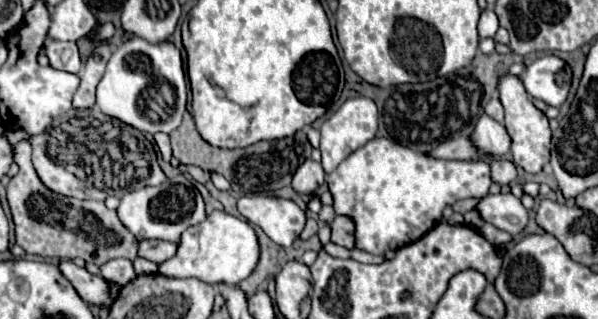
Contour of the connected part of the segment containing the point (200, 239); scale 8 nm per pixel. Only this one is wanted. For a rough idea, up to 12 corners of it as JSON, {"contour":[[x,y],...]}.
{"contour":[[215,210],[183,232],[169,278],[207,284],[245,280],[259,238]]}

